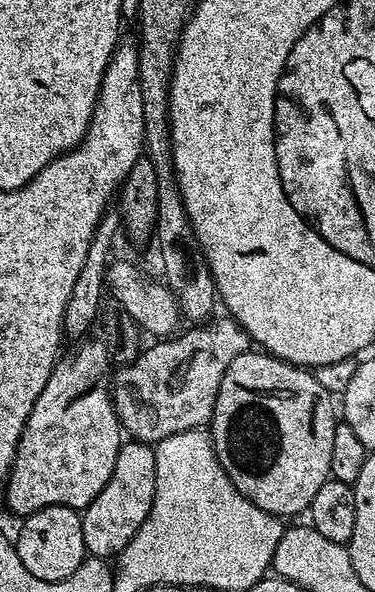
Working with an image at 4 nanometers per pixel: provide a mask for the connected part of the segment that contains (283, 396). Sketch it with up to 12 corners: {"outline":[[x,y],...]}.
{"outline":[[235,356],[213,450],[288,520],[331,478],[339,414],[308,369]]}

